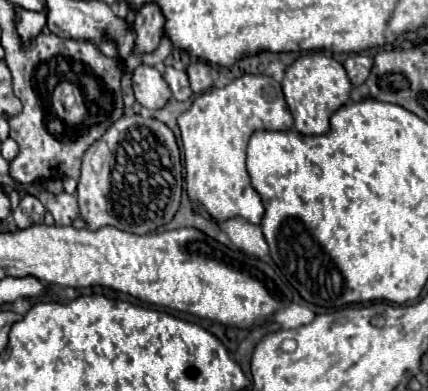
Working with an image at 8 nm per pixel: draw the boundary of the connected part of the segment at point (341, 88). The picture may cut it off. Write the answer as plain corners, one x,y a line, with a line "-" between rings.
316,52
314,56
298,58
286,70
284,80
282,80
284,98
294,116
294,130
298,130
300,134
306,134
306,136
326,134
330,128
332,114
348,102
350,88
352,88
352,84
346,76
346,70
332,56
328,56
324,52

